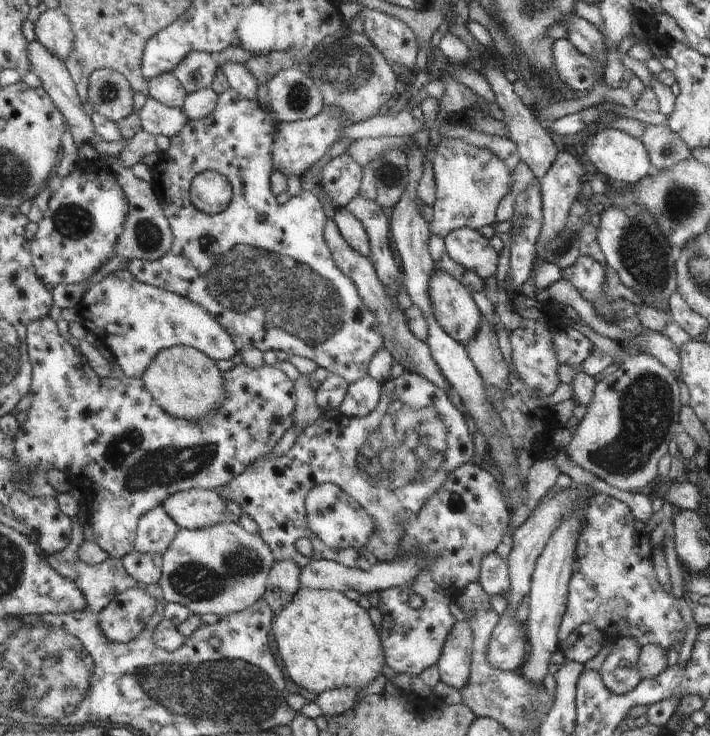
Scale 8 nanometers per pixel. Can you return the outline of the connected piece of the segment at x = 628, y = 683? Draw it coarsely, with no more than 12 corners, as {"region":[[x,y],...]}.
{"region":[[617,639],[598,670],[615,696],[642,679],[636,667],[640,646]]}

